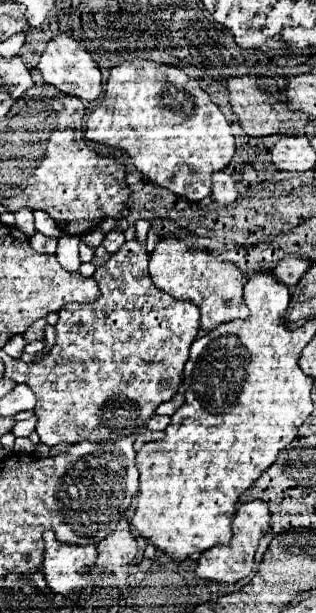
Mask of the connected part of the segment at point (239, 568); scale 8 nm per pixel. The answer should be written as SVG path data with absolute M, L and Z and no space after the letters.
M252 500L246 504L240 504L232 522L232 544L230 546L214 546L210 550L206 550L196 566L196 574L198 578L206 580L206 582L222 582L222 584L236 584L238 580L250 576L250 572L254 570L254 554L258 548L260 538L268 532L270 526L270 512L268 512L268 504L262 500Z

